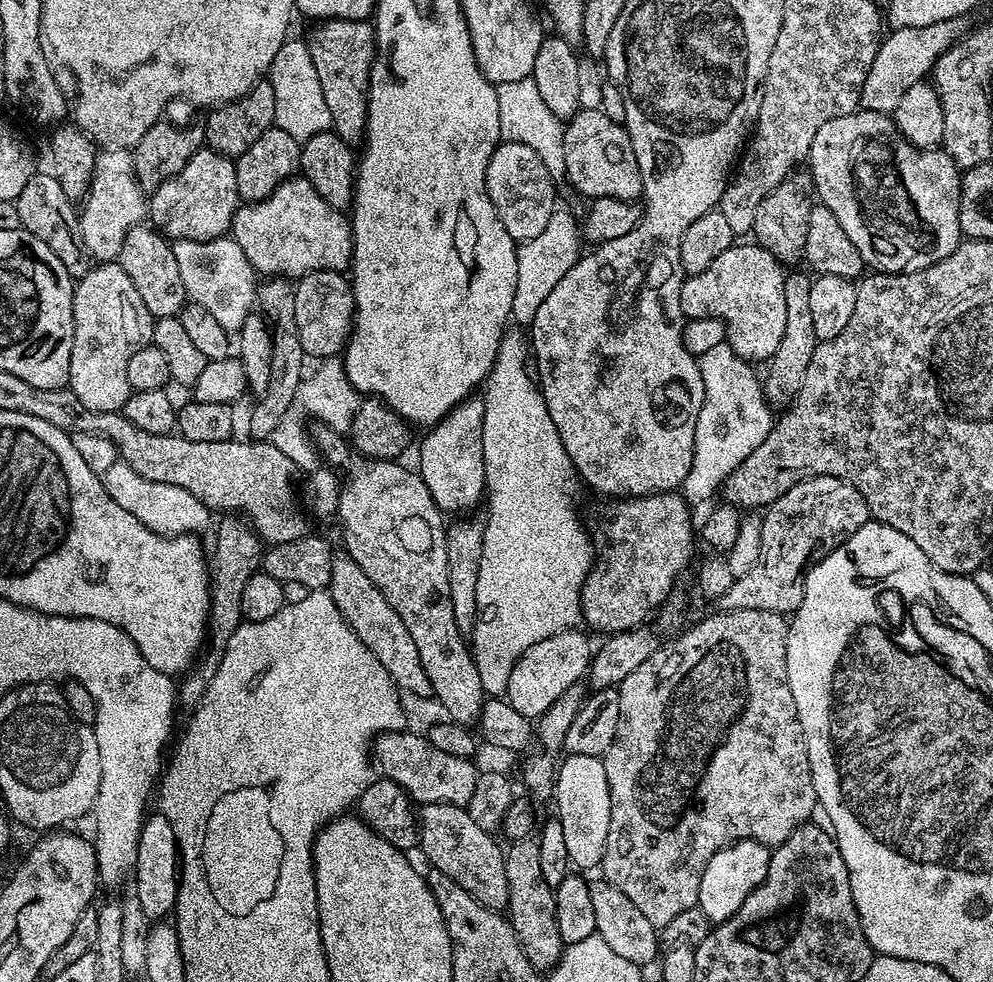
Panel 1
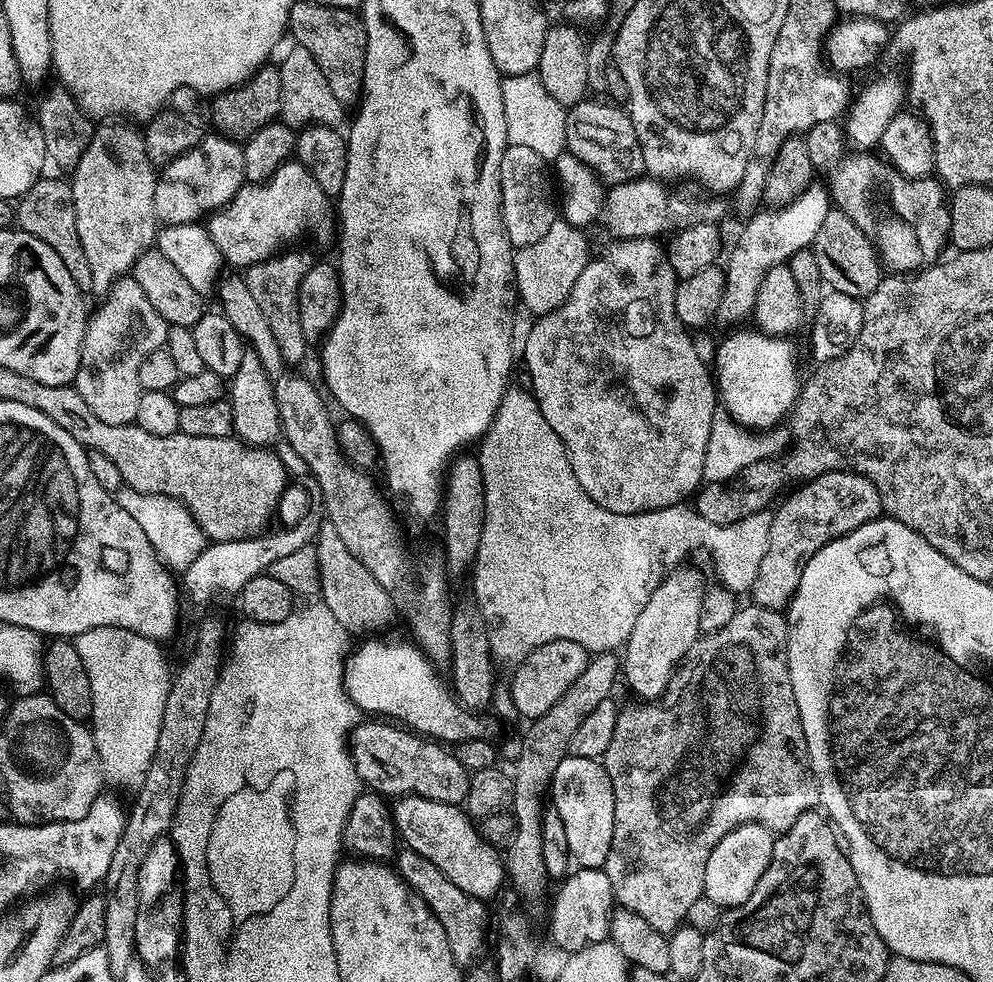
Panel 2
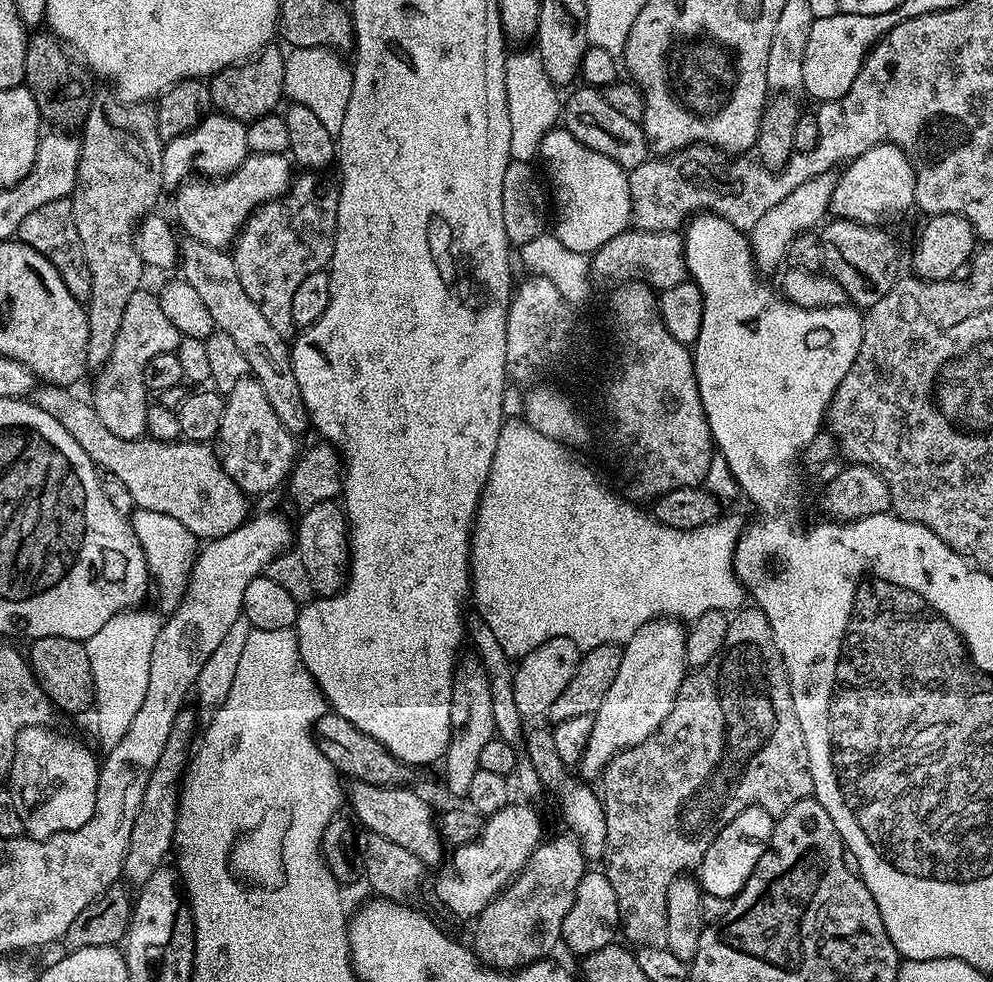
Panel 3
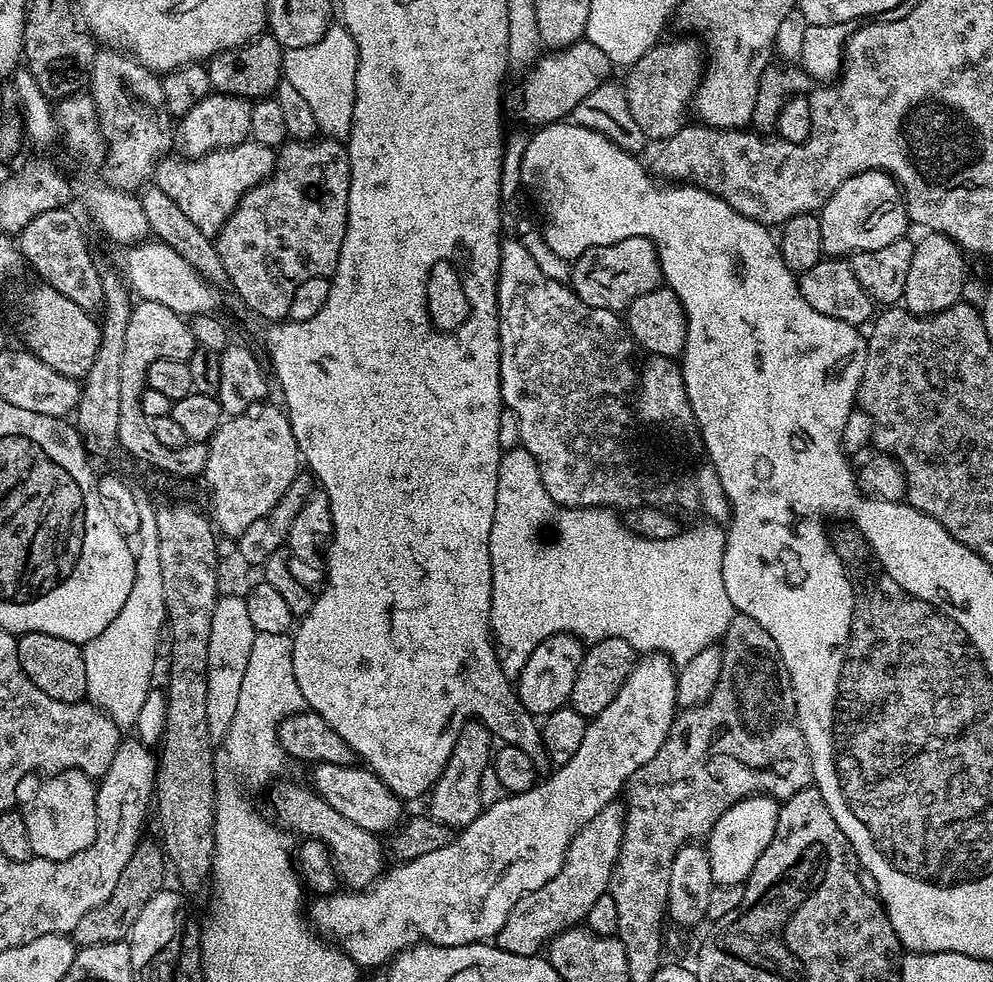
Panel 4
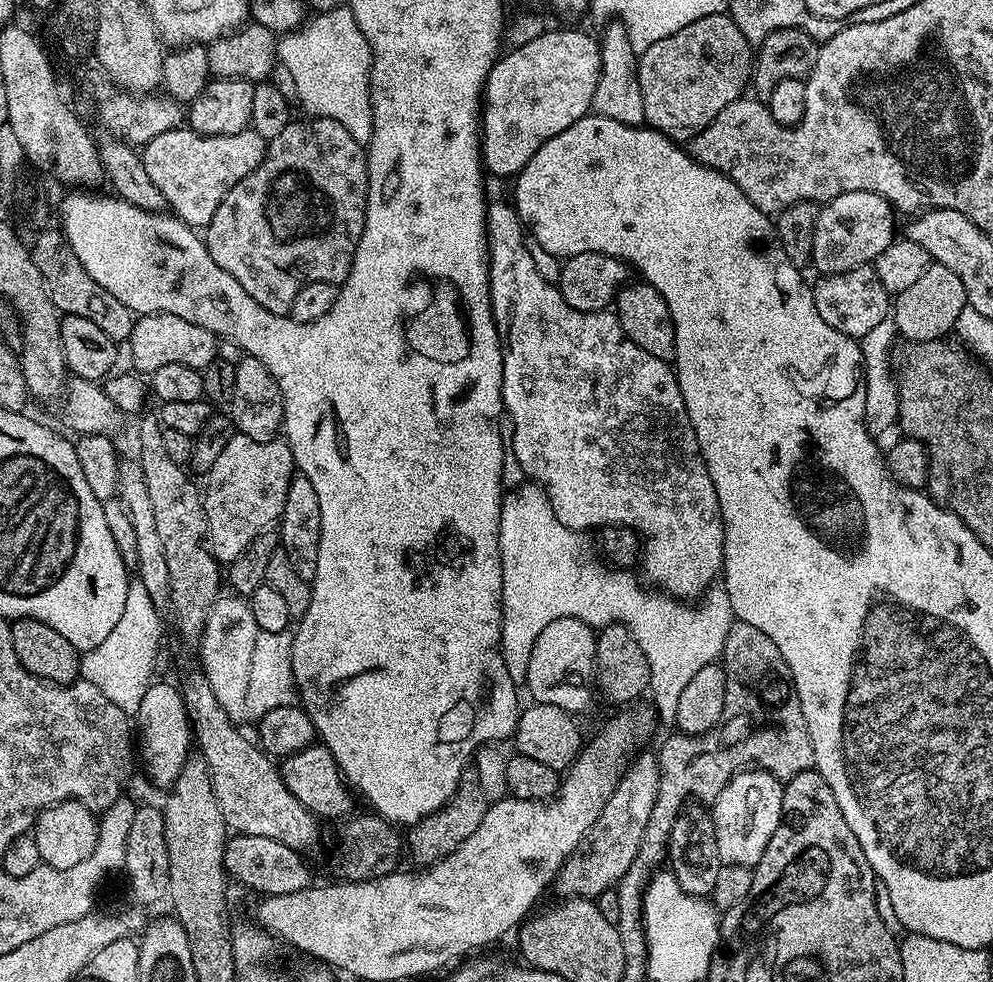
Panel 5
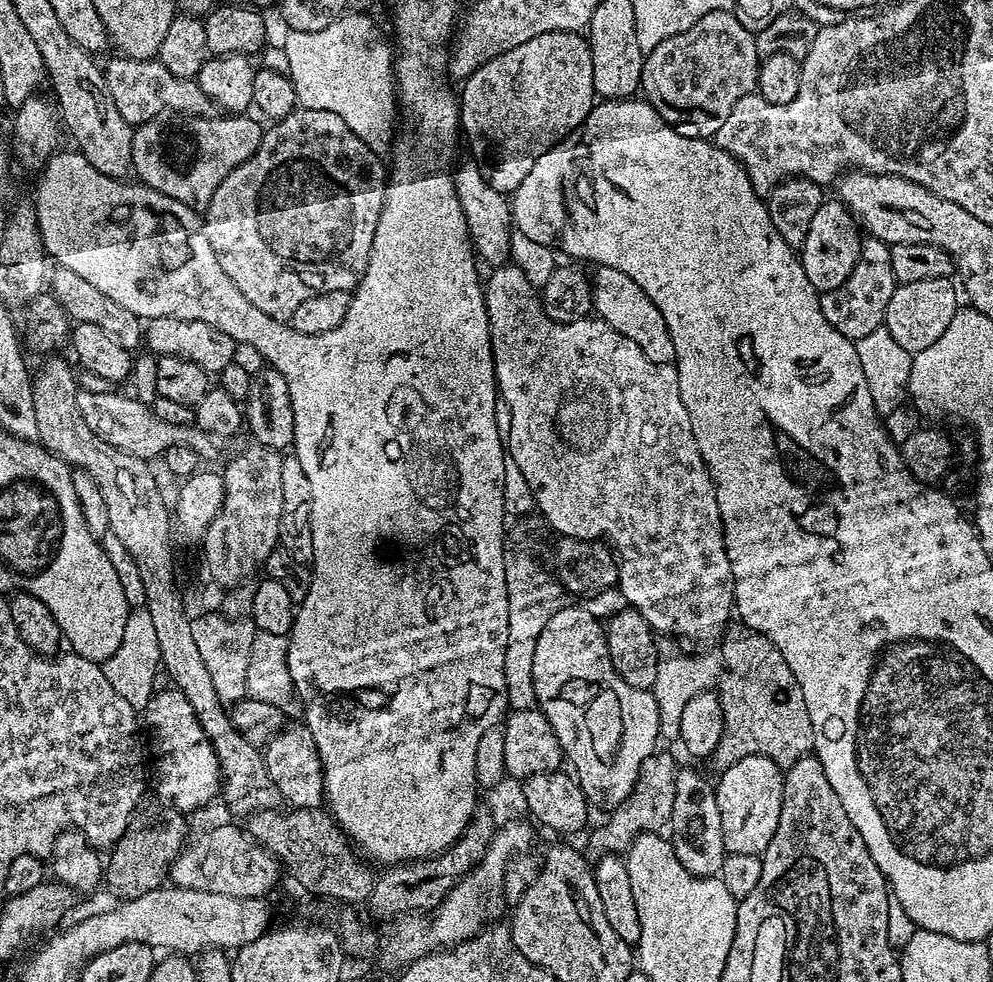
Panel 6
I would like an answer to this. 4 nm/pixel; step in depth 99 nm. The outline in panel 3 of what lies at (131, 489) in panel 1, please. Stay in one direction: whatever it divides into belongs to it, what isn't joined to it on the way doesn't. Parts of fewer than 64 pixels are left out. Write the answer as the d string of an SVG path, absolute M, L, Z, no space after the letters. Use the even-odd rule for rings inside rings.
M136 508L131 513L130 523L144 551L154 592L160 595L159 615L167 618L182 602L188 588L188 577L192 571L192 562L196 559L198 541L190 534L190 530L186 530L186 526L182 526L182 522L178 522L178 518L170 518L170 514L158 514L158 510Z

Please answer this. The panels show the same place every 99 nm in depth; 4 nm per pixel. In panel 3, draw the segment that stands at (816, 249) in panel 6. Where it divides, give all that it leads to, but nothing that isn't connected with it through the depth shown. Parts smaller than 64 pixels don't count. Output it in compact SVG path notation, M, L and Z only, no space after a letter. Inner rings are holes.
M879 144L866 150L858 158L849 160L846 167L839 173L833 190L830 212L833 217L852 220L855 224L871 226L887 225L891 216L900 216L916 202L916 172L906 153L893 144Z

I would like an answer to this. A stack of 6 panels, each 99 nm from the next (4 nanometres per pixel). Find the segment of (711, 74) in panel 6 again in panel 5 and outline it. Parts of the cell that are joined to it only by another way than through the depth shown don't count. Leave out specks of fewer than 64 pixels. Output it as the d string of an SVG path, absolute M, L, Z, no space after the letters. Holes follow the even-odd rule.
M724 12L710 14L698 22L690 22L674 37L676 56L656 56L657 54L644 54L639 57L636 69L638 70L638 86L642 90L642 110L644 111L644 124L660 132L669 140L687 142L697 136L730 102L741 99L745 95L744 87L750 84L750 77L754 67L754 56L750 51L750 41L744 37L742 30L732 21L731 15ZM692 48L708 48L708 56L696 56Z

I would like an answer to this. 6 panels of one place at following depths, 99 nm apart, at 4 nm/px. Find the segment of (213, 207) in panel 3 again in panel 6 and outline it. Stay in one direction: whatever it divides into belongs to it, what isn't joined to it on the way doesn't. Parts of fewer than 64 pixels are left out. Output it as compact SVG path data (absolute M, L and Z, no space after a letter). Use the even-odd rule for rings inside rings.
M224 114L219 118L185 116L169 119L172 120L169 124L164 118L148 120L132 133L132 172L140 175L137 176L139 183L178 202L189 206L207 205L222 178L258 150L261 121L250 117L248 114Z

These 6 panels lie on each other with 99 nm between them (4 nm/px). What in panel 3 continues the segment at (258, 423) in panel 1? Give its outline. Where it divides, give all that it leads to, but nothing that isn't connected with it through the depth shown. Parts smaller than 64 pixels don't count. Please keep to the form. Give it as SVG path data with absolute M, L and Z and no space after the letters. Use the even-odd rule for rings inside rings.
M301 171L283 196L252 211L251 218L240 229L230 248L234 270L238 270L238 282L242 282L242 290L246 290L246 295L254 302L254 306L262 310L266 322L270 322L270 326L274 326L274 330L278 330L278 334L285 338L291 337L294 332L290 302L294 302L298 286L302 286L303 280L310 278L310 274L323 272L332 263L340 190L324 176L326 175L319 171Z

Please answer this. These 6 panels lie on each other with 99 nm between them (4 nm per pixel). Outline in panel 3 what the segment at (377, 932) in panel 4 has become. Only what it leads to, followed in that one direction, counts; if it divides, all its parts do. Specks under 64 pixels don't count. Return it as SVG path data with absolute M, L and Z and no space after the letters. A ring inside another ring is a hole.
M657 618L648 624L643 624L628 639L628 643L623 645L622 663L618 666L618 675L614 678L614 686L610 686L606 698L602 698L602 706L598 706L596 715L592 717L594 730L591 731L590 742L578 765L578 771L588 779L585 781L599 781L603 777L604 769L617 754L646 742L660 729L662 722L666 722L670 710L674 710L676 695L680 693L686 675L685 635L685 629L677 621L671 618ZM509 802L484 821L480 836L451 853L452 868L441 867L436 880L436 900L460 920L476 918L523 872L533 852L540 847L544 828L535 807Z

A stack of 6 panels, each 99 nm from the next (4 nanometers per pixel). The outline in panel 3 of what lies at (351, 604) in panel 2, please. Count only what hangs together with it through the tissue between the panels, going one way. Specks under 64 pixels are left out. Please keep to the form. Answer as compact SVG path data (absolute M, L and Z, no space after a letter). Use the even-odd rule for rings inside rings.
M336 500L318 501L303 510L300 525L294 528L294 548L306 566L306 574L317 597L335 596L346 584L346 569L350 563L350 536L344 509Z

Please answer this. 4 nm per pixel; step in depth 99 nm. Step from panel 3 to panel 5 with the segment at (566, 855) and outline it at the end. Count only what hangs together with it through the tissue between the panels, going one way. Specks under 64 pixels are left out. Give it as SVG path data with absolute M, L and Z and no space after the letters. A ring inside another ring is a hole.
M643 752L627 765L624 775L616 784L614 794L610 794L606 806L602 806L598 822L586 830L582 842L578 842L568 860L560 867L554 888L561 892L561 897L599 898L602 893L615 889L626 870L630 870L630 862L634 862L640 843L644 841L646 822L650 822L650 814L660 789L660 762L657 753Z

